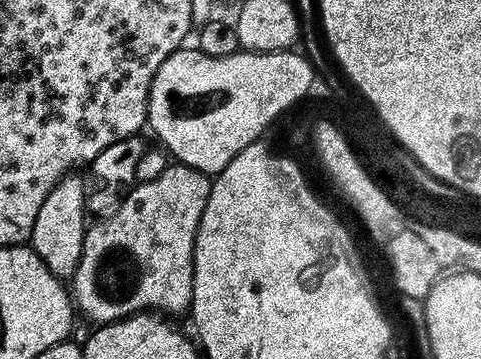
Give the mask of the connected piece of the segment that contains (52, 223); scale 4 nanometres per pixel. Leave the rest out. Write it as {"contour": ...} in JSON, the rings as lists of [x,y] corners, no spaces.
{"contour":[[[66,175],[61,182],[43,199],[39,215],[35,215],[35,227],[31,247],[43,259],[43,263],[56,277],[72,278],[83,251],[83,239],[87,228],[85,221],[85,181],[81,177]]]}

